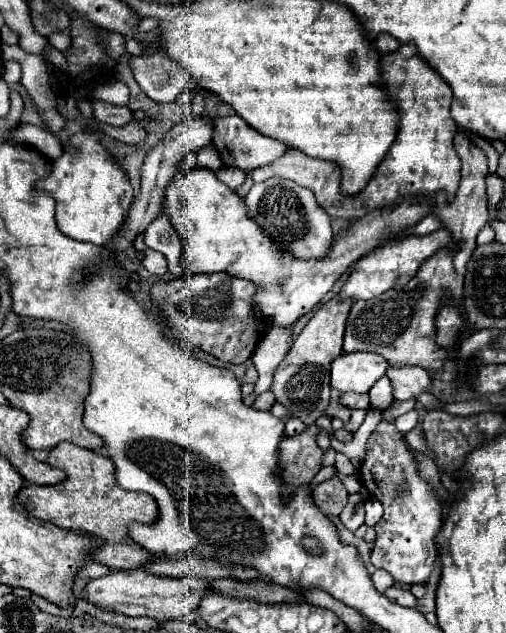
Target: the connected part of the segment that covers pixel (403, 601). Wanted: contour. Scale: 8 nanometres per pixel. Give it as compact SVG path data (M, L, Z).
M391 587L391 589L387 589L383 595L385 595L387 599L391 599L391 601L403 605L403 607L415 607L415 605L417 605L417 599L411 595L411 591L405 591L405 589L395 589L395 587Z

